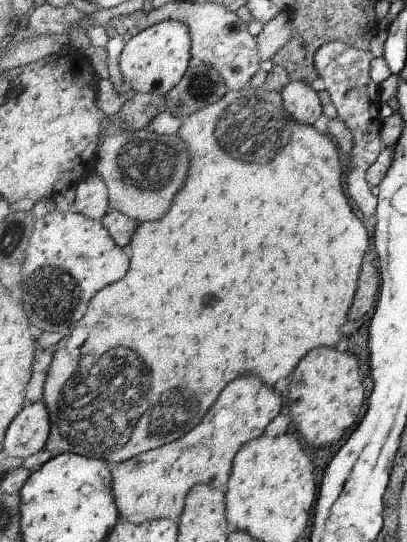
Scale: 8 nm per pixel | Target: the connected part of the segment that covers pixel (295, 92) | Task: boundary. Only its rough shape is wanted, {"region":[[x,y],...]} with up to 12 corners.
{"region":[[306,80],[281,91],[285,110],[302,124],[323,114],[318,94]]}

